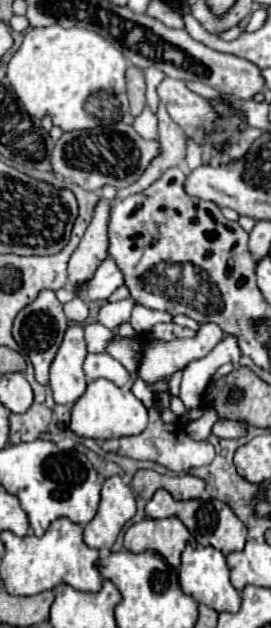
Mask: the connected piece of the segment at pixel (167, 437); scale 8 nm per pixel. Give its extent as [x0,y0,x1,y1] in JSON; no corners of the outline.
[101,410,215,472]

